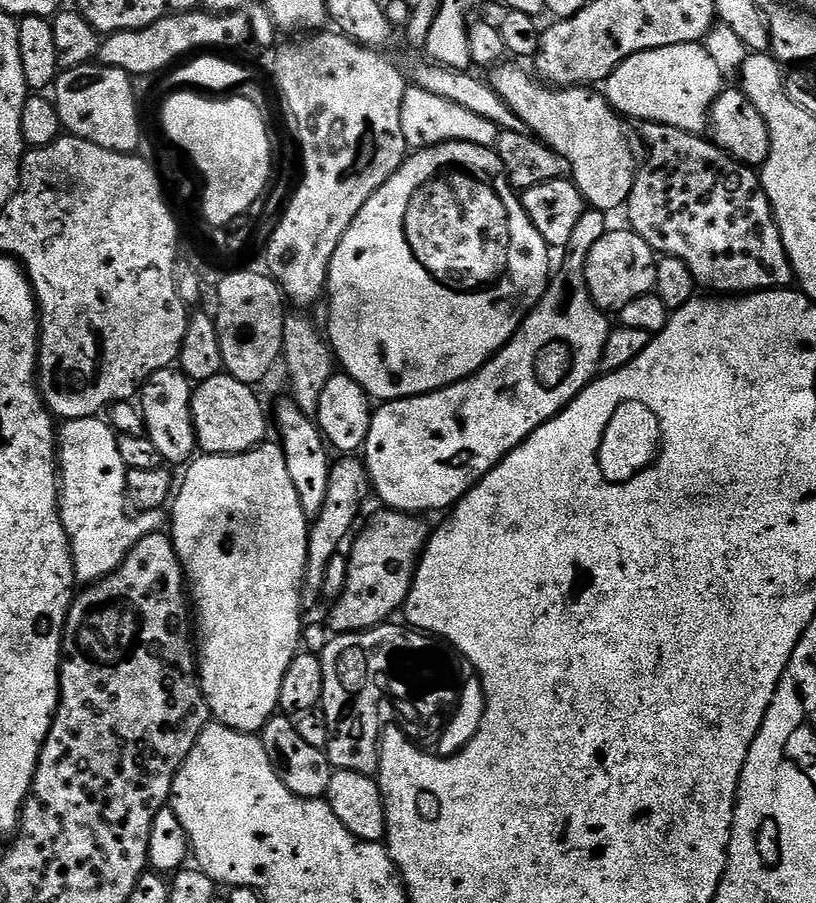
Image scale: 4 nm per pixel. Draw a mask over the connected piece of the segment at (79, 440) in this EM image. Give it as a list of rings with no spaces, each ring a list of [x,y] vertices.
[[[87,416],[86,418],[78,418],[77,420],[66,420],[59,425],[58,479],[60,481],[60,517],[62,518],[62,526],[68,535],[68,541],[70,542],[70,550],[72,551],[72,569],[76,572],[76,580],[79,581],[79,583],[82,582],[81,585],[87,586],[89,584],[95,584],[96,581],[103,580],[105,576],[109,576],[111,572],[114,572],[119,568],[120,563],[128,557],[130,550],[138,541],[142,538],[146,538],[152,532],[161,531],[161,529],[165,527],[166,516],[163,511],[136,512],[135,514],[130,511],[128,502],[128,468],[122,462],[122,454],[118,454],[118,434],[113,430],[112,425],[108,423],[107,419]]]

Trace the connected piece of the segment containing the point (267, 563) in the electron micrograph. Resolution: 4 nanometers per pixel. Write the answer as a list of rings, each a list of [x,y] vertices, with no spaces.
[[[261,443],[248,452],[236,452],[232,456],[214,456],[200,454],[187,465],[188,473],[184,481],[179,481],[178,491],[171,501],[170,535],[176,548],[176,556],[184,569],[187,591],[194,605],[194,624],[200,627],[198,632],[198,679],[204,701],[208,704],[211,719],[227,728],[239,732],[259,733],[264,725],[277,715],[282,690],[282,678],[286,678],[286,670],[290,662],[298,654],[302,644],[302,619],[300,620],[300,604],[302,605],[302,589],[304,587],[304,571],[308,561],[308,530],[310,518],[302,510],[302,502],[298,502],[298,490],[294,490],[294,482],[290,479],[290,470],[286,470],[286,454],[279,443]]]

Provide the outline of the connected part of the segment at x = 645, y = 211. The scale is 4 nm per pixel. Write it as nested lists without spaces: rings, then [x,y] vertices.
[[[641,123],[640,128],[640,148],[644,151],[642,156],[642,170],[636,173],[636,186],[632,190],[632,197],[626,205],[628,220],[631,231],[637,232],[652,247],[653,252],[661,257],[673,256],[686,266],[690,266],[690,274],[696,279],[697,285],[701,289],[713,288],[716,294],[747,294],[749,292],[767,292],[769,290],[784,290],[789,287],[788,283],[793,283],[794,273],[792,264],[788,261],[788,255],[784,249],[784,243],[780,237],[780,227],[776,221],[776,215],[772,213],[770,198],[766,198],[766,190],[760,184],[760,177],[755,167],[742,164],[735,160],[733,156],[727,156],[717,144],[713,144],[711,139],[701,138],[694,132],[683,132],[674,126],[665,124]]]

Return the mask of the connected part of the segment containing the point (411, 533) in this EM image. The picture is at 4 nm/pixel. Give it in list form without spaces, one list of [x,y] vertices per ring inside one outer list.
[[[379,510],[368,520],[364,529],[361,527],[351,541],[352,553],[347,553],[348,577],[346,578],[344,592],[331,606],[332,613],[326,619],[327,627],[333,633],[365,632],[367,628],[376,628],[380,624],[391,621],[392,616],[403,609],[408,601],[408,592],[412,589],[412,578],[416,575],[416,565],[425,548],[428,547],[430,528],[423,524],[419,515],[410,512],[393,512]]]

